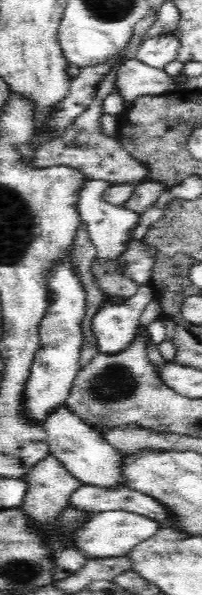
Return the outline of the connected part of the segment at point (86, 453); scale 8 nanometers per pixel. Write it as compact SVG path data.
M64 406L47 420L45 430L52 456L77 483L113 493L124 487L129 488L130 480L125 476L125 455L106 438L102 438L101 434L97 434L74 414L67 412Z

